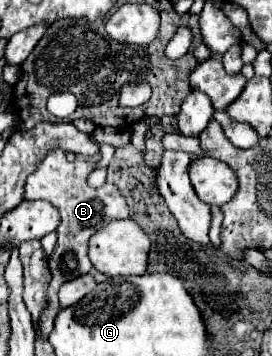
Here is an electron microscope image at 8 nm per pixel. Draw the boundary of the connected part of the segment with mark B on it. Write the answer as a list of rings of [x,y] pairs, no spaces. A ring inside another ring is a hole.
[[[49,152],[43,158],[43,164],[39,164],[39,168],[31,176],[27,176],[23,198],[25,200],[47,200],[61,214],[61,224],[57,226],[59,240],[57,240],[53,254],[49,256],[49,270],[51,270],[53,278],[49,284],[47,296],[51,300],[51,306],[47,312],[43,312],[43,316],[39,320],[39,328],[41,328],[43,336],[49,336],[49,332],[53,330],[53,320],[61,310],[59,302],[57,302],[59,286],[69,280],[75,280],[77,276],[89,274],[89,270],[93,268],[93,264],[87,256],[89,238],[95,232],[99,232],[99,228],[103,228],[103,224],[109,224],[111,220],[129,218],[129,206],[113,184],[103,184],[101,188],[91,188],[87,184],[87,176],[91,170],[93,170],[91,164],[85,160],[77,158],[75,162],[67,162],[65,152]],[[61,188],[65,188],[65,194],[59,194]]]

